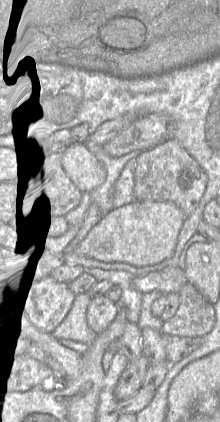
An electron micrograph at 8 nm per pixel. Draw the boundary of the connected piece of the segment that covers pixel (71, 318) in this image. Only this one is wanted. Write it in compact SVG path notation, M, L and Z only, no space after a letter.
M87 293L75 296L72 307L62 323L51 333L57 340L68 339L90 345L97 334L87 323L87 308L91 297Z

